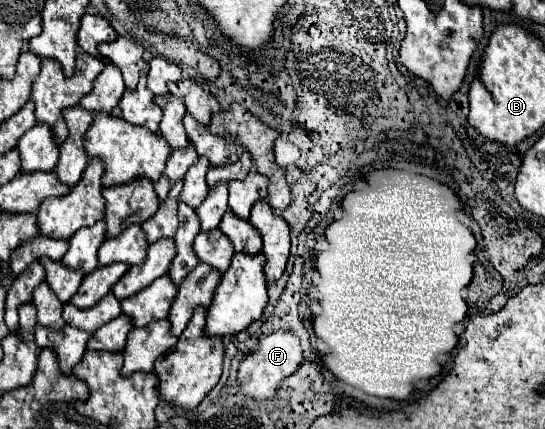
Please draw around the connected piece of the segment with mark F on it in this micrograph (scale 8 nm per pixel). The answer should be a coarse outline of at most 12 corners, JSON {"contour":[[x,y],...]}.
{"contour":[[287,329],[261,335],[239,367],[251,399],[273,399],[301,367],[301,339]]}

